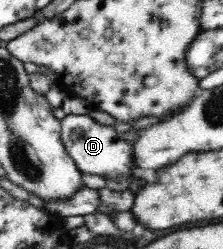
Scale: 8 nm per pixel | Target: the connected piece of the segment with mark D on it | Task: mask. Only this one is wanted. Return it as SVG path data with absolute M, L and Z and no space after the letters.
M66 114L61 124L61 138L66 151L76 162L78 169L84 173L100 175L104 179L130 180L135 168L133 143L120 138L120 132L113 125L100 124L94 118L84 114Z

